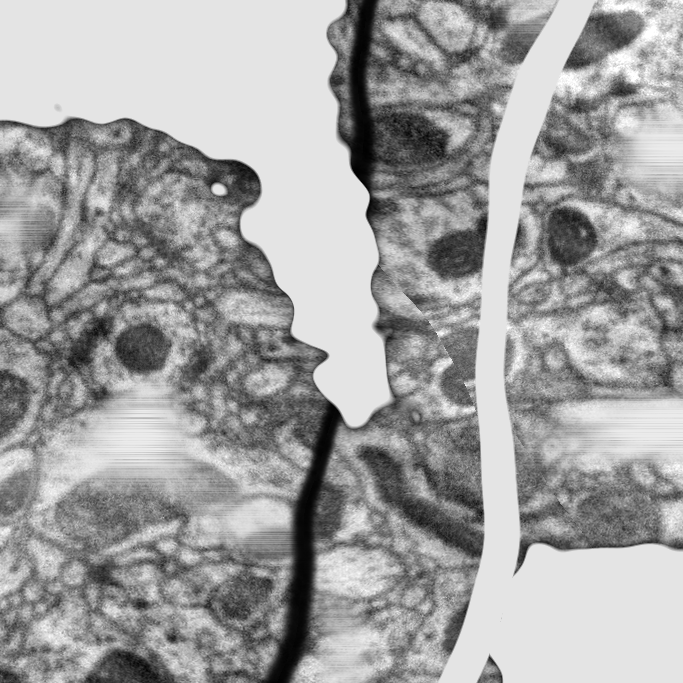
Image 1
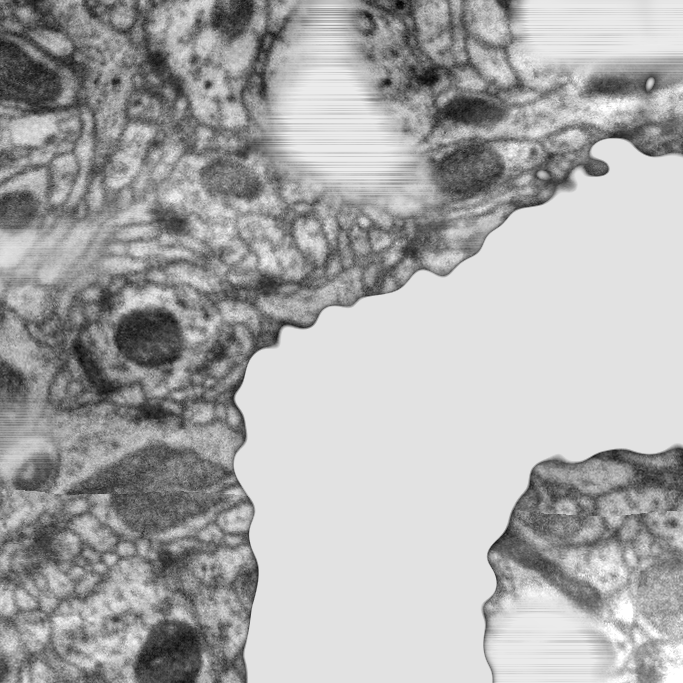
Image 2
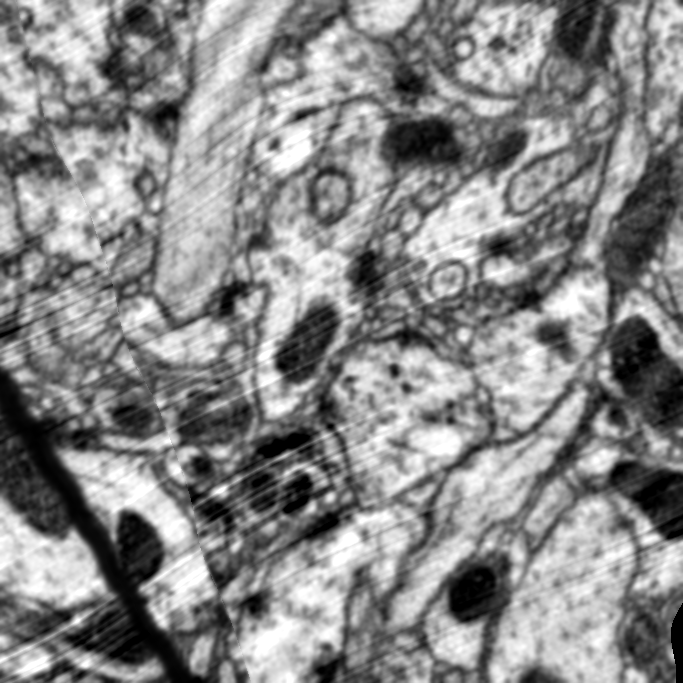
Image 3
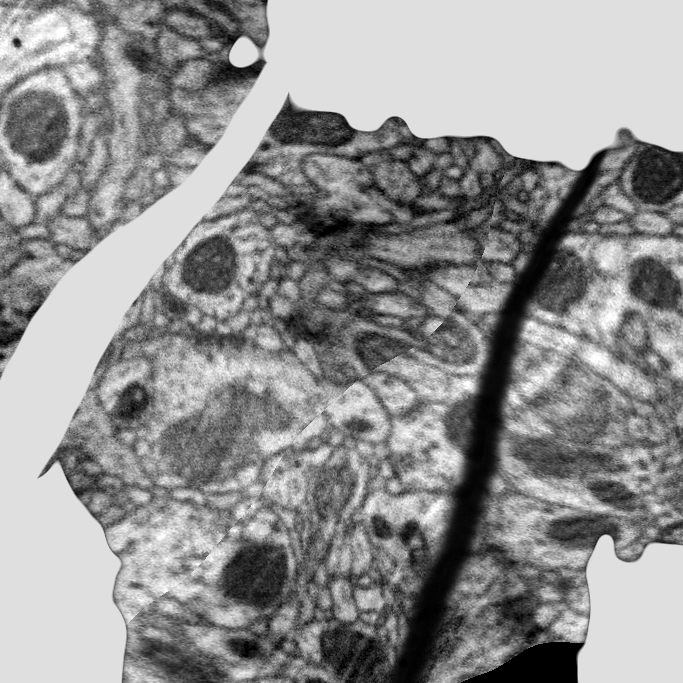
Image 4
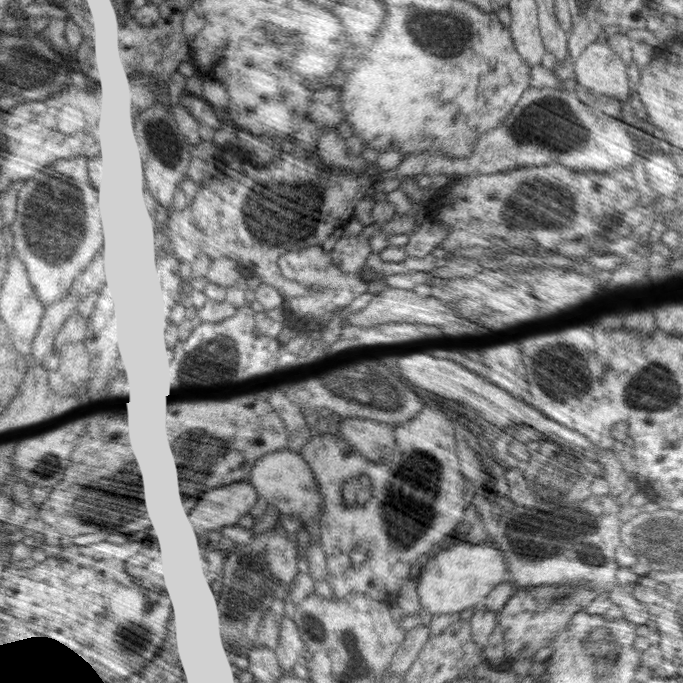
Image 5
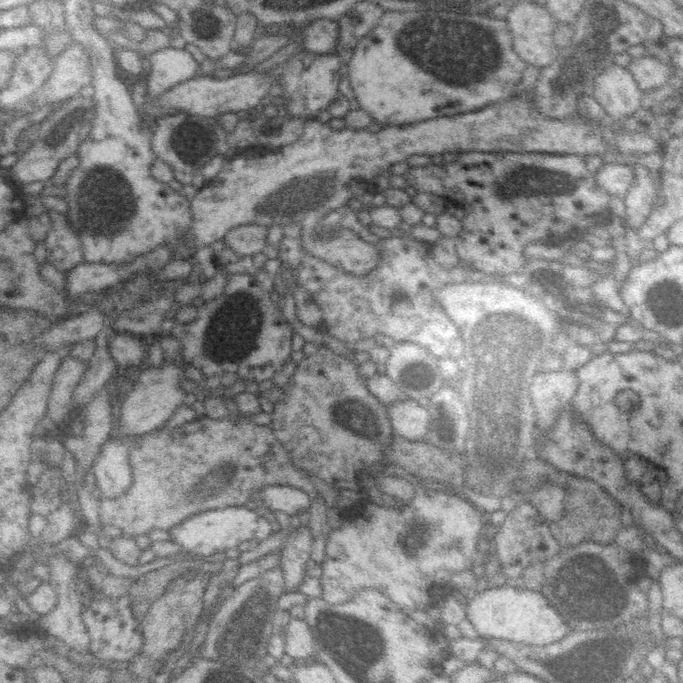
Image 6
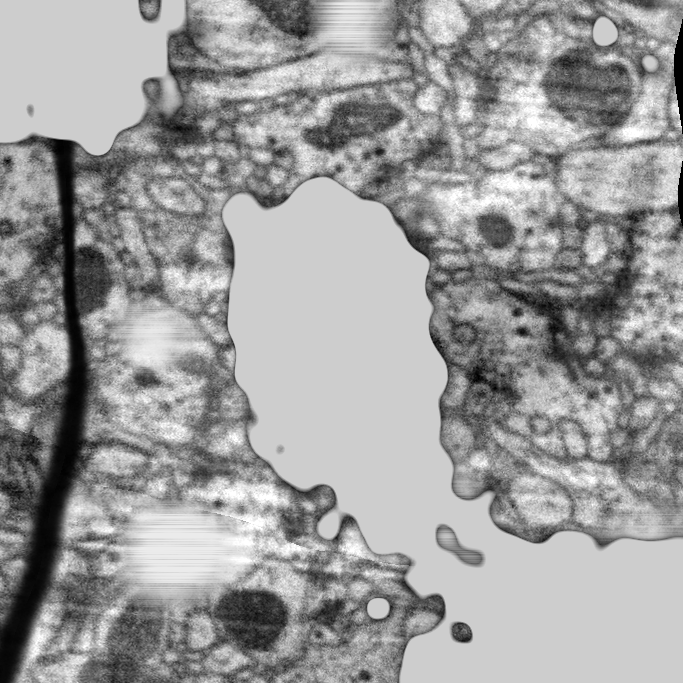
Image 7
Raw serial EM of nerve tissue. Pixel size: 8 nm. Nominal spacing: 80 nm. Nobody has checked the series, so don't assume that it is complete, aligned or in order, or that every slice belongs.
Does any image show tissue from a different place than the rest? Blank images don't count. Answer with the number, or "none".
3

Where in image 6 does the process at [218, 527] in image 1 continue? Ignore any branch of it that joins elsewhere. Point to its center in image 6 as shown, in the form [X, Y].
[217, 531]

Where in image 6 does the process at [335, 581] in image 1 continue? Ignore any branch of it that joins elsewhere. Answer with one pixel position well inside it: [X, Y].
[521, 616]

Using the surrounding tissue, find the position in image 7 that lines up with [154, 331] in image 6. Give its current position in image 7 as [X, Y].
[26, 303]

